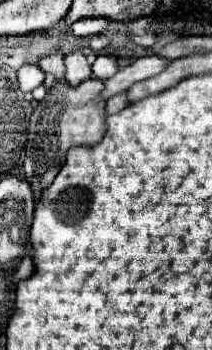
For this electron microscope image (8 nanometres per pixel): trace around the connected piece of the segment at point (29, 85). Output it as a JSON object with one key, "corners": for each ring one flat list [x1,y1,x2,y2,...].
{"corners":[[24,65,18,71,18,85,22,93,32,93,42,83,44,83,44,73,38,65]]}

